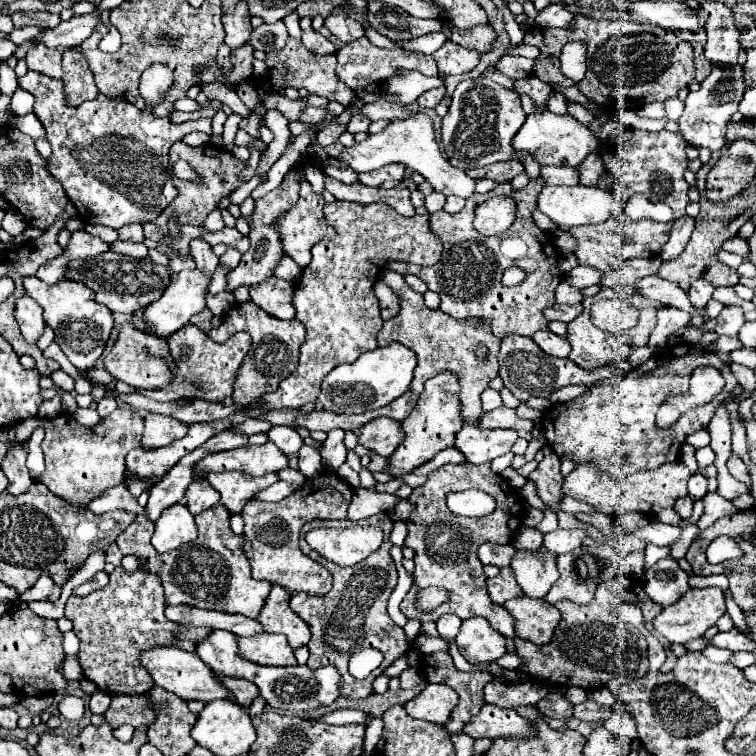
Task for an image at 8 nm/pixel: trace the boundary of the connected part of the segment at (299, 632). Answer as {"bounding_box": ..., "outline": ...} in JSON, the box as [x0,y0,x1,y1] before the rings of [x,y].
{"bounding_box":[258,585,310,649],"outline":[[[278,585],[272,587],[266,605],[260,611],[258,623],[268,633],[282,633],[288,639],[288,645],[292,649],[298,649],[302,645],[308,645],[310,641],[310,629],[302,619],[290,609],[288,605],[290,593]]]}

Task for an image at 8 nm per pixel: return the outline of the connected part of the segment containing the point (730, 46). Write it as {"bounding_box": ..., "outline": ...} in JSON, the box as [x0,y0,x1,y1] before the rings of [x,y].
{"bounding_box":[700,1,740,65],"outline":[[[708,1],[700,7],[700,15],[704,15],[704,29],[708,37],[704,57],[712,65],[736,65],[740,53],[740,33],[734,27],[732,11],[718,1]]]}

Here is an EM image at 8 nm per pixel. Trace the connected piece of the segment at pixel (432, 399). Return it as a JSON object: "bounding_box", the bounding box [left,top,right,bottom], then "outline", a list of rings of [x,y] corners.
{"bounding_box":[386,371,462,479],"outline":[[[448,371],[426,381],[416,407],[412,409],[410,417],[406,417],[406,421],[402,421],[402,431],[404,431],[406,439],[402,439],[402,445],[398,445],[398,449],[388,457],[386,473],[390,473],[394,479],[400,479],[402,475],[410,473],[412,467],[424,465],[438,451],[454,445],[454,437],[456,437],[458,429],[462,429],[458,391],[460,391],[458,379]]]}

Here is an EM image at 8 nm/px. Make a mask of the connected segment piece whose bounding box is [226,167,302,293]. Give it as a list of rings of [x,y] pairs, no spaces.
[[[292,167],[278,189],[274,189],[272,193],[268,193],[266,197],[256,201],[254,223],[252,223],[252,229],[250,229],[250,249],[242,255],[240,265],[226,275],[226,291],[228,293],[232,293],[234,289],[238,289],[242,285],[256,285],[256,283],[262,283],[262,281],[272,277],[274,267],[278,265],[280,257],[284,257],[282,243],[278,241],[278,231],[274,229],[274,221],[276,221],[276,217],[282,217],[288,209],[292,209],[296,205],[298,189],[300,189],[300,177],[302,177],[302,169]]]

